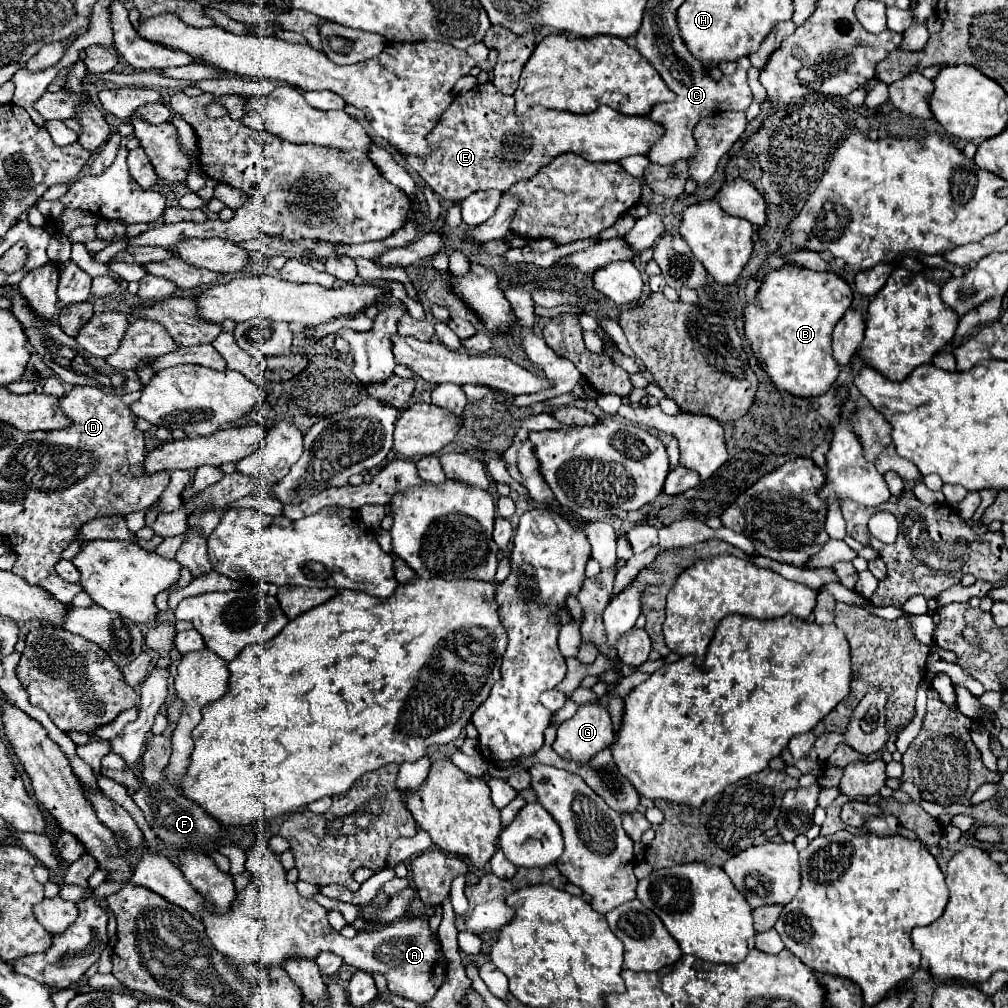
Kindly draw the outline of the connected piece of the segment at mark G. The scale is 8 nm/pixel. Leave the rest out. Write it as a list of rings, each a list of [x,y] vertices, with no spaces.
[[[598,702],[580,704],[578,712],[558,728],[556,754],[576,762],[588,762],[592,754],[612,746],[614,730],[610,714]]]

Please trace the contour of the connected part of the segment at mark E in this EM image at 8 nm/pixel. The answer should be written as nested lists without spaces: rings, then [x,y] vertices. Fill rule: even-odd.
[[[490,82],[474,86],[470,92],[460,94],[444,110],[432,132],[426,136],[430,144],[430,154],[426,156],[406,156],[410,168],[414,168],[424,182],[444,200],[464,200],[466,196],[480,190],[498,190],[504,192],[520,180],[536,176],[544,166],[548,166],[556,156],[572,152],[590,162],[618,162],[620,158],[632,154],[648,154],[652,144],[664,136],[664,128],[652,122],[648,116],[624,116],[608,106],[600,106],[590,114],[574,114],[566,110],[550,110],[544,106],[534,106],[522,116],[514,112],[514,98],[500,94]]]

